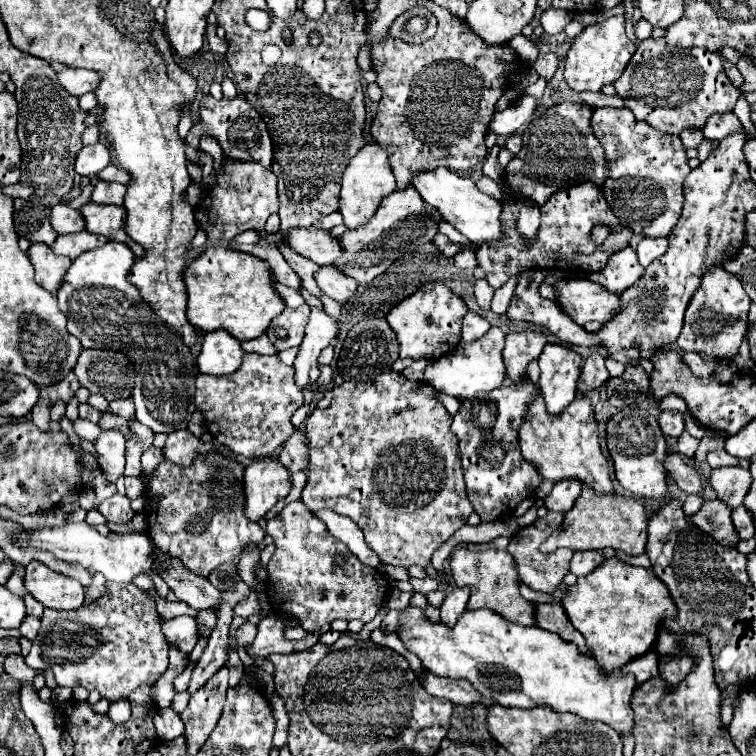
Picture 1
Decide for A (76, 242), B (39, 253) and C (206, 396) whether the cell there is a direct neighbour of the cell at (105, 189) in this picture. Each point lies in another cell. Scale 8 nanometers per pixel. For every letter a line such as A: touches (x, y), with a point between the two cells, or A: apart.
A: apart
B: apart
C: apart

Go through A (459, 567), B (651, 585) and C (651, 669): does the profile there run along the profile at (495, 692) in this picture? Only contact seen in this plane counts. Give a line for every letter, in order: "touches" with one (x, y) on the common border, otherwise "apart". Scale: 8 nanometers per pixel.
A: touches (501, 615)
B: touches (602, 667)
C: touches (631, 677)

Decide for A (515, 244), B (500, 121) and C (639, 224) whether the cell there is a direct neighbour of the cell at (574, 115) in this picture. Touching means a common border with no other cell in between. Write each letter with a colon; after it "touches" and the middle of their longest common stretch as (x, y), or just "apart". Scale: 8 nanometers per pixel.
A: touches (571, 186)
B: touches (525, 124)
C: touches (602, 147)

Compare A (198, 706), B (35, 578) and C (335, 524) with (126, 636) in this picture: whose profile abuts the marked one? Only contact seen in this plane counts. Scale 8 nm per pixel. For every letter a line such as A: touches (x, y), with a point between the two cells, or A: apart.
A: apart
B: touches (63, 609)
C: apart

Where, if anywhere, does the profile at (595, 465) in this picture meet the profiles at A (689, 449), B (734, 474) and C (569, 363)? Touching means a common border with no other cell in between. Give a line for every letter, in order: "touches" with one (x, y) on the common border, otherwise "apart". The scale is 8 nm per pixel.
A: apart
B: apart
C: touches (546, 405)

